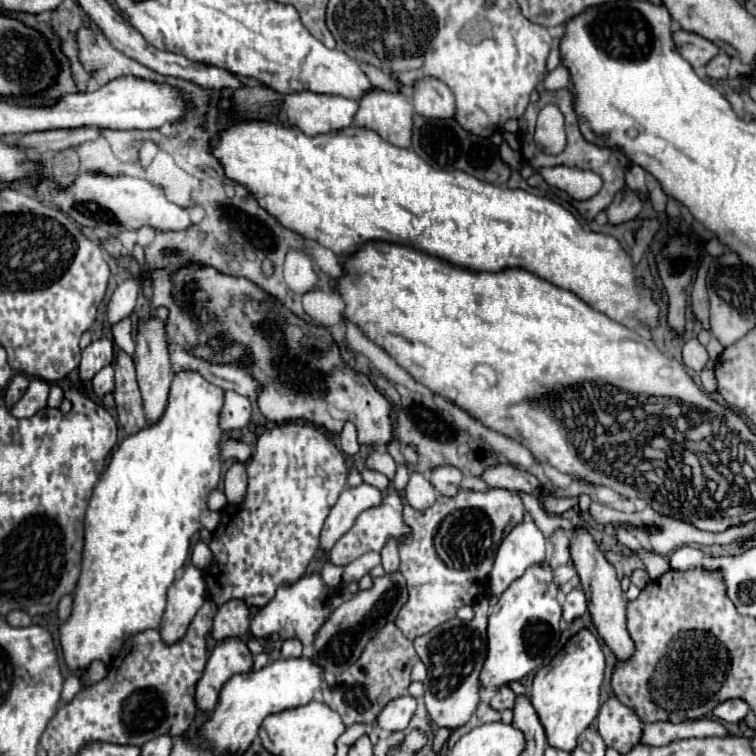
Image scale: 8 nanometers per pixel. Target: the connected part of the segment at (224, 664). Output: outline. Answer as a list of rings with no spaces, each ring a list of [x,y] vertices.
[[[241,639],[221,641],[209,655],[205,671],[195,687],[195,703],[203,711],[211,711],[217,705],[221,687],[237,673],[249,673],[253,669],[253,657]]]

